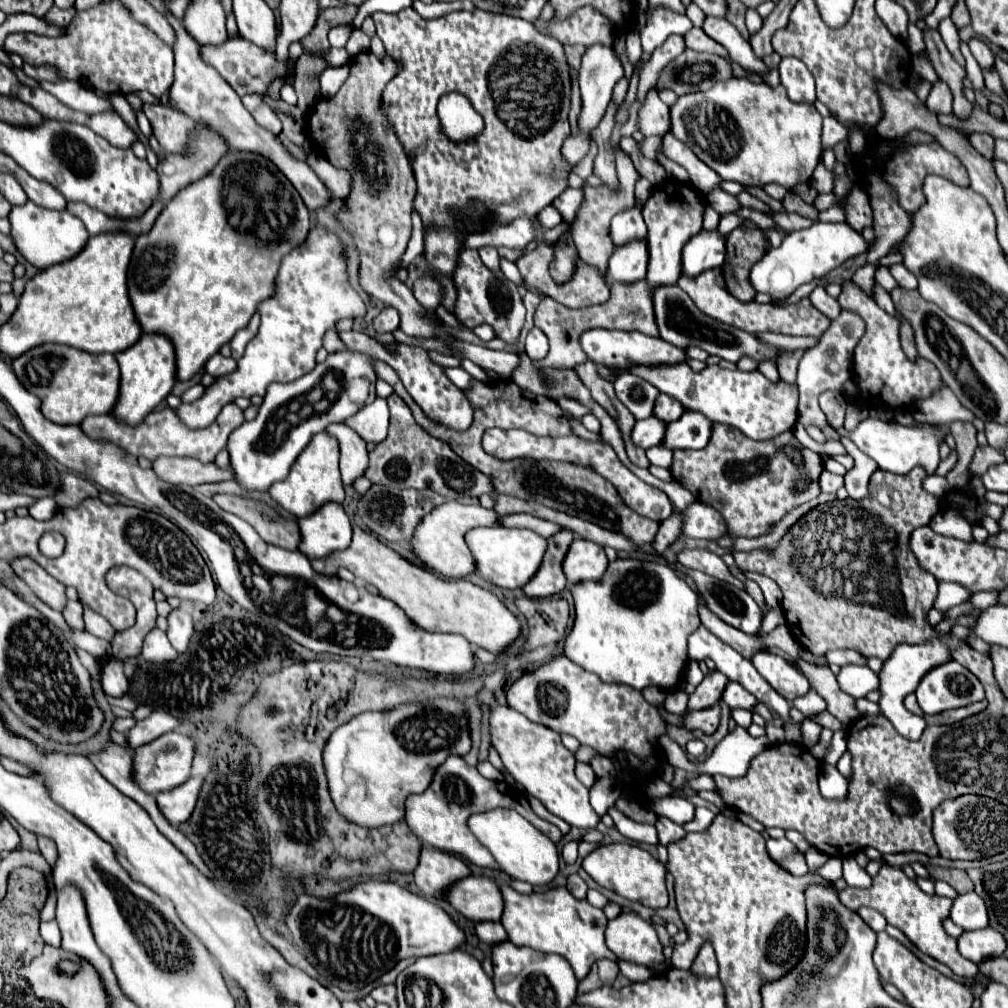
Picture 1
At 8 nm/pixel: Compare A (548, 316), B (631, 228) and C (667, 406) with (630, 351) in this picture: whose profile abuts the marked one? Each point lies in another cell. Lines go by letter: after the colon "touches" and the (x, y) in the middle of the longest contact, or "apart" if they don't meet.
A: touches (610, 328)
B: apart
C: apart

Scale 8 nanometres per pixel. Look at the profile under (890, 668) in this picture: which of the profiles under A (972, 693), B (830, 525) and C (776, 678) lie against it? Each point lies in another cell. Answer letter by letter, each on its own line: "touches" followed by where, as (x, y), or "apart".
A: touches (928, 671)
B: touches (914, 644)
C: apart

